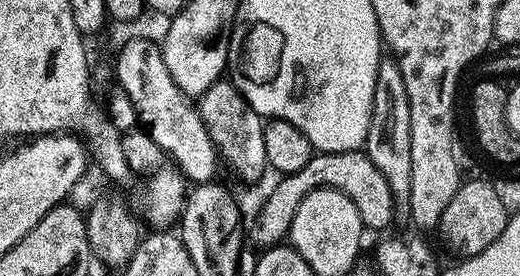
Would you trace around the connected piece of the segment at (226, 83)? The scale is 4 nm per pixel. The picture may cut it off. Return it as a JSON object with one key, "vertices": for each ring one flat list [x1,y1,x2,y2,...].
{"vertices":[[219,80,200,95,196,109,202,117,202,123,210,143,214,146,217,157,222,158,234,169,234,174,242,182,258,182,262,173,267,173,266,157,264,156,264,119,256,113,242,98,242,94,229,80]]}

